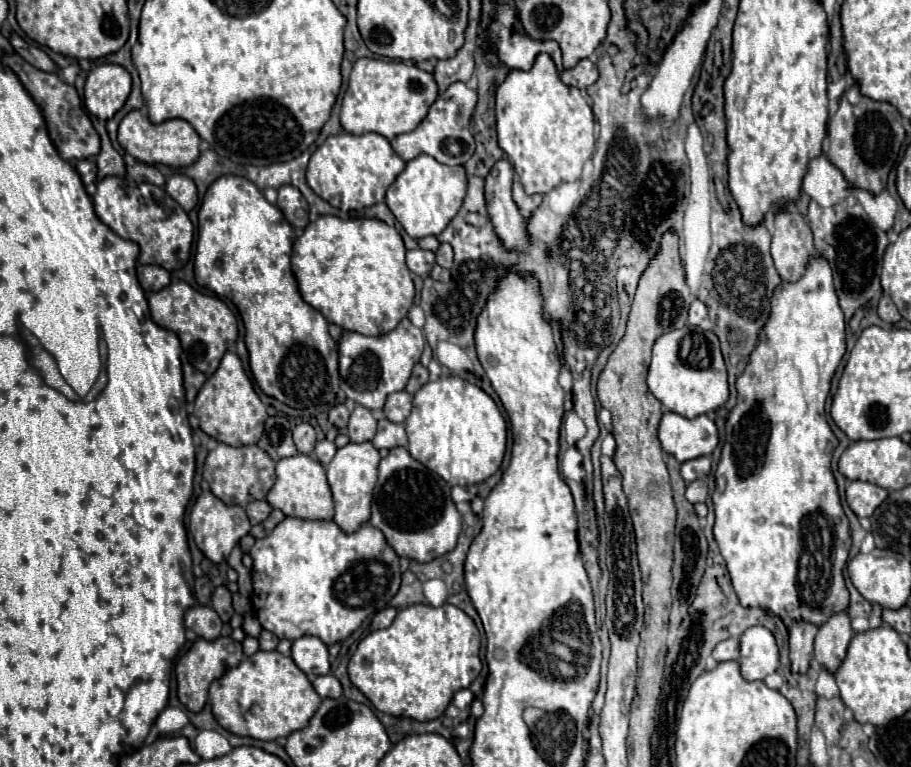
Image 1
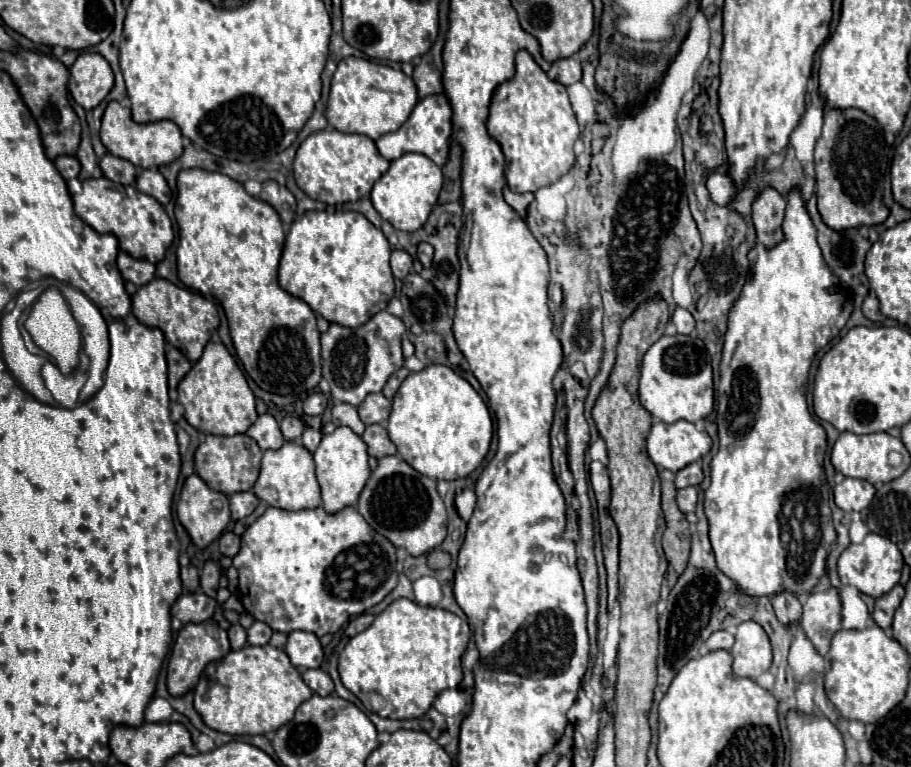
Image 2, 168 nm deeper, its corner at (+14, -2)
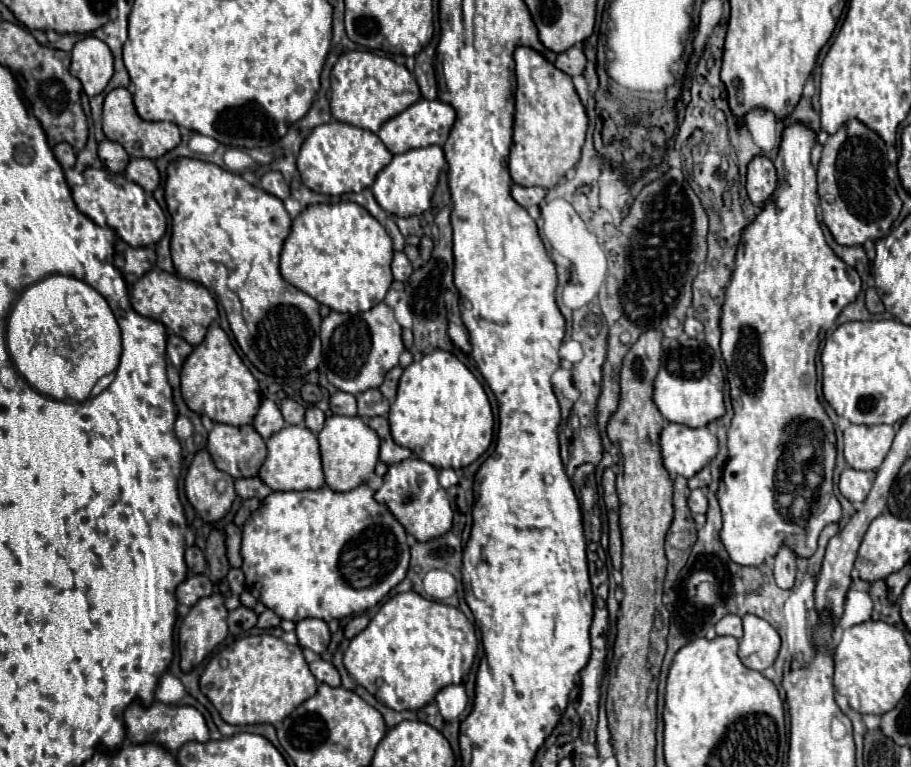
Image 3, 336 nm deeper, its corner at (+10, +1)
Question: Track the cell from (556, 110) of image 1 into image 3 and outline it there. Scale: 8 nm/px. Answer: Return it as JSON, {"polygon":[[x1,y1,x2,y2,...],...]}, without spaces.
{"polygon":[[517,47,513,59,517,73,517,99,509,171,517,185,551,189,569,169,577,165,585,143,589,117,571,83,571,77,561,73,541,53,531,47]]}

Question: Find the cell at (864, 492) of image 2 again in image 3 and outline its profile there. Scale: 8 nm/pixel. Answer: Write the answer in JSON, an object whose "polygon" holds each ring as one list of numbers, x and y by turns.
{"polygon":[[847,467,839,479,839,491,849,501,865,501,865,497,871,491,873,481,875,481,873,471,857,471,853,467]]}

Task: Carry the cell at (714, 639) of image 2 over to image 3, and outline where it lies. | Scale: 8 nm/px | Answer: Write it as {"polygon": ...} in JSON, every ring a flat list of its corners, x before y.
{"polygon":[[725,615,717,625,715,625,717,635,731,635,731,637,743,637,743,625,741,617,737,615]]}

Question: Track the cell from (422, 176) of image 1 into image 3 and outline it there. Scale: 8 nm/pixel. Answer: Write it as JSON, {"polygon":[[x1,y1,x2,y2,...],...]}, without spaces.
{"polygon":[[429,145,423,149,411,149,407,153,393,155,391,163,377,173,377,179,371,187,373,197,391,215,397,215,397,217,421,215,431,205,431,197,437,187,437,179,443,165,445,165,445,155,439,145]]}

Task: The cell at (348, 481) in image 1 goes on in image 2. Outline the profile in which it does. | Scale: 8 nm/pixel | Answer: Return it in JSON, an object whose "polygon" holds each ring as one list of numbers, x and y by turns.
{"polygon":[[339,426,333,434,323,436,319,448,313,454,315,466,317,466,317,482,321,486,323,496,323,508,329,514,337,514,343,508,355,506,359,500,359,494,369,480,369,464,367,464,367,446,361,440,361,436,353,434,347,426]]}

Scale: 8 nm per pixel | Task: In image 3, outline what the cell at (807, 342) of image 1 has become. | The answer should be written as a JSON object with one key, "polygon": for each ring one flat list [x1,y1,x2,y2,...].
{"polygon":[[795,121,791,125,787,125,783,129,781,135,781,145,779,145,779,153,775,159,775,169,777,169,777,187,773,191,773,195,769,197,769,201,765,201,765,205,759,209,759,213,755,215,755,219,743,229,741,235,741,243,737,247,737,255,735,255,735,269,731,275,731,283,725,291,725,303,721,309,721,319,719,319,719,327,721,327,721,351,723,351,723,359,727,363,727,381,731,387,731,403,733,403,733,411,735,417,731,421,729,427,729,461,723,469,723,479,719,485,719,505,721,505,721,513,723,513,723,529,721,529,721,541,729,553,729,557,739,563,739,565,761,565,765,561,765,557,775,555,781,543,787,543,797,555,801,557,811,557,817,549,817,537,821,533,821,529,829,523,835,523,841,519,841,505,833,493,833,467,835,467,835,431,833,431,833,421,829,419,829,415,825,413,819,397,817,397,817,371,815,371,815,357,817,357,817,349,819,349,819,341,821,341,821,333,825,333,827,327,833,327,837,315,841,313,841,309,855,301,857,293,859,293,859,283,849,277,847,265,831,251,831,247,825,243,821,225,817,221,817,203,819,203,819,195,817,195,817,181,815,181,815,169,811,165,811,149,815,145,815,131,801,121]]}

